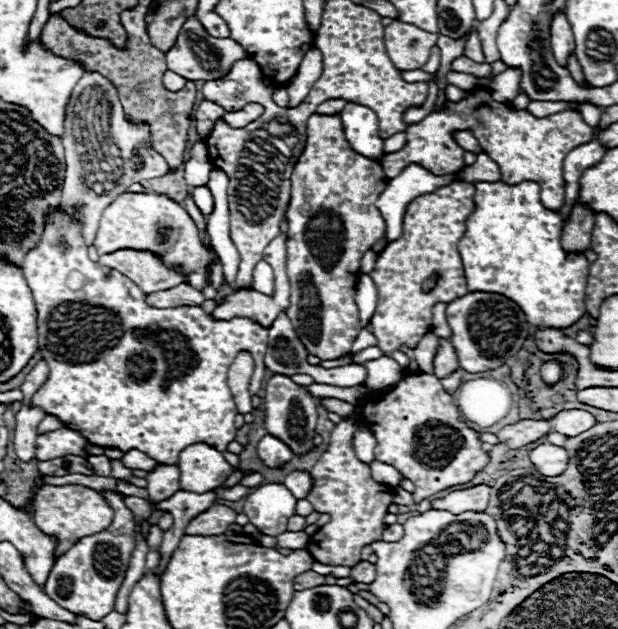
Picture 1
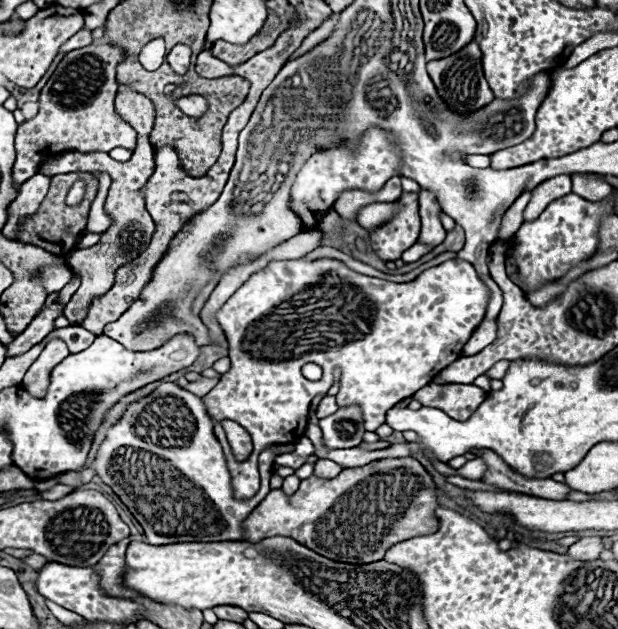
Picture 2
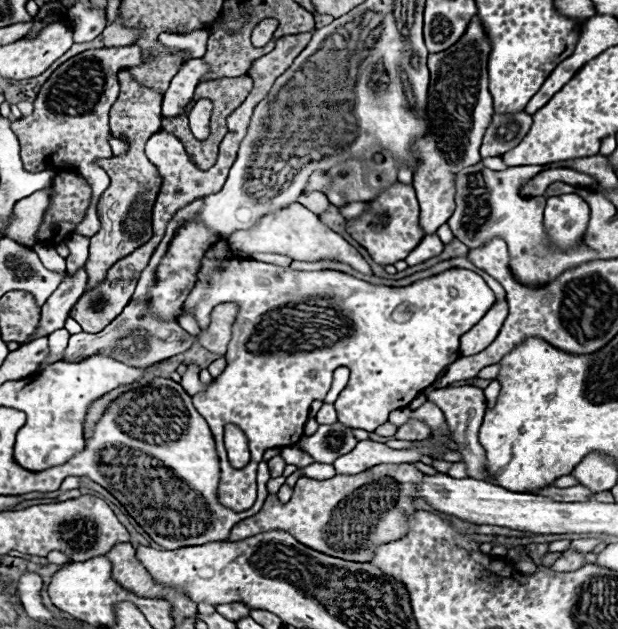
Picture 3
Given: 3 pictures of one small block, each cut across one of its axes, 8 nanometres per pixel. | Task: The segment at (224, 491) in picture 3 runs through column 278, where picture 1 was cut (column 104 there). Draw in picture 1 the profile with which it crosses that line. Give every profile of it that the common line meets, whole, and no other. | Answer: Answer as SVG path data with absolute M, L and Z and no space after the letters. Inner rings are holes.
M54 210L48 216L48 224L38 246L24 256L22 270L26 284L32 290L38 320L48 320L46 324L38 324L40 354L42 348L48 348L56 354L56 360L50 356L44 360L50 368L50 374L34 394L32 402L44 408L44 412L58 416L66 428L82 432L90 444L102 448L118 448L124 452L138 448L160 464L176 464L178 454L196 442L204 442L224 452L236 436L234 416L238 414L226 382L226 372L238 352L250 352L256 364L256 372L250 378L248 390L250 394L256 394L262 386L266 370L264 354L268 348L268 332L248 318L214 320L196 306L154 308L146 302L146 294L124 274L92 262L86 248L88 246L82 240L80 224L70 216L60 216L60 210ZM80 350L86 350L86 358L90 362L60 362L76 360L74 356L78 356Z

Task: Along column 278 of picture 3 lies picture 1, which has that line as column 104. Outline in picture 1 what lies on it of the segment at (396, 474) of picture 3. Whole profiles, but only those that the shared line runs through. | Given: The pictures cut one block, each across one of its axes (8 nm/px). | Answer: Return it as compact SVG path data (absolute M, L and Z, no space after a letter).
M42 486L34 494L34 502L34 524L48 536L54 536L58 540L54 556L70 550L70 546L76 544L80 538L106 530L114 518L114 512L104 502L104 498L96 490L86 486Z

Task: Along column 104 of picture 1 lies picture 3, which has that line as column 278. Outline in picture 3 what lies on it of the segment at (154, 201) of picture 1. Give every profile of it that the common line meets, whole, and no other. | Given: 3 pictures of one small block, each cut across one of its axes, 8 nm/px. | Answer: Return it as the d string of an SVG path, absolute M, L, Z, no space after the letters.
M298 202L288 204L286 208L280 208L276 212L270 212L268 216L262 216L250 230L240 230L230 236L230 246L238 252L244 252L246 256L252 256L256 252L274 252L274 254L284 254L290 256L292 260L300 262L318 262L318 260L336 260L352 266L354 270L372 276L370 266L366 260L336 232L326 228L322 220L304 208Z

